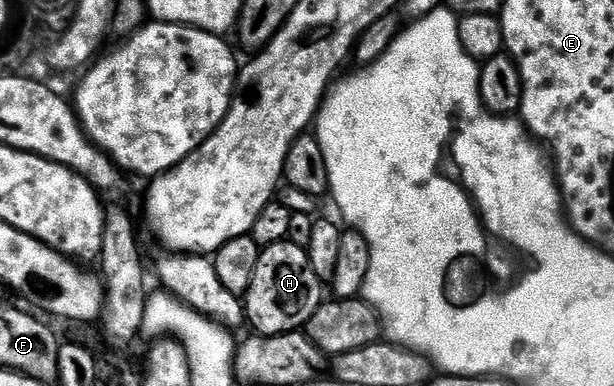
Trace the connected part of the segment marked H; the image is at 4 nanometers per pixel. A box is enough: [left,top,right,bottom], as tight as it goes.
[244,240,323,336]

